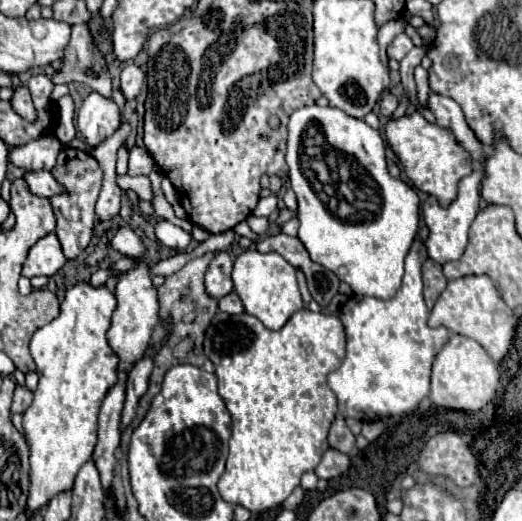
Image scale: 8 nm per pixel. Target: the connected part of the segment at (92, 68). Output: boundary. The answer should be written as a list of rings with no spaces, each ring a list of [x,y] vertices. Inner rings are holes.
[[[87,23],[73,25],[71,41],[65,49],[63,67],[57,75],[63,77],[63,81],[59,83],[79,81],[89,85],[93,91],[111,97],[111,77],[103,55],[93,45],[93,37],[89,33]]]

